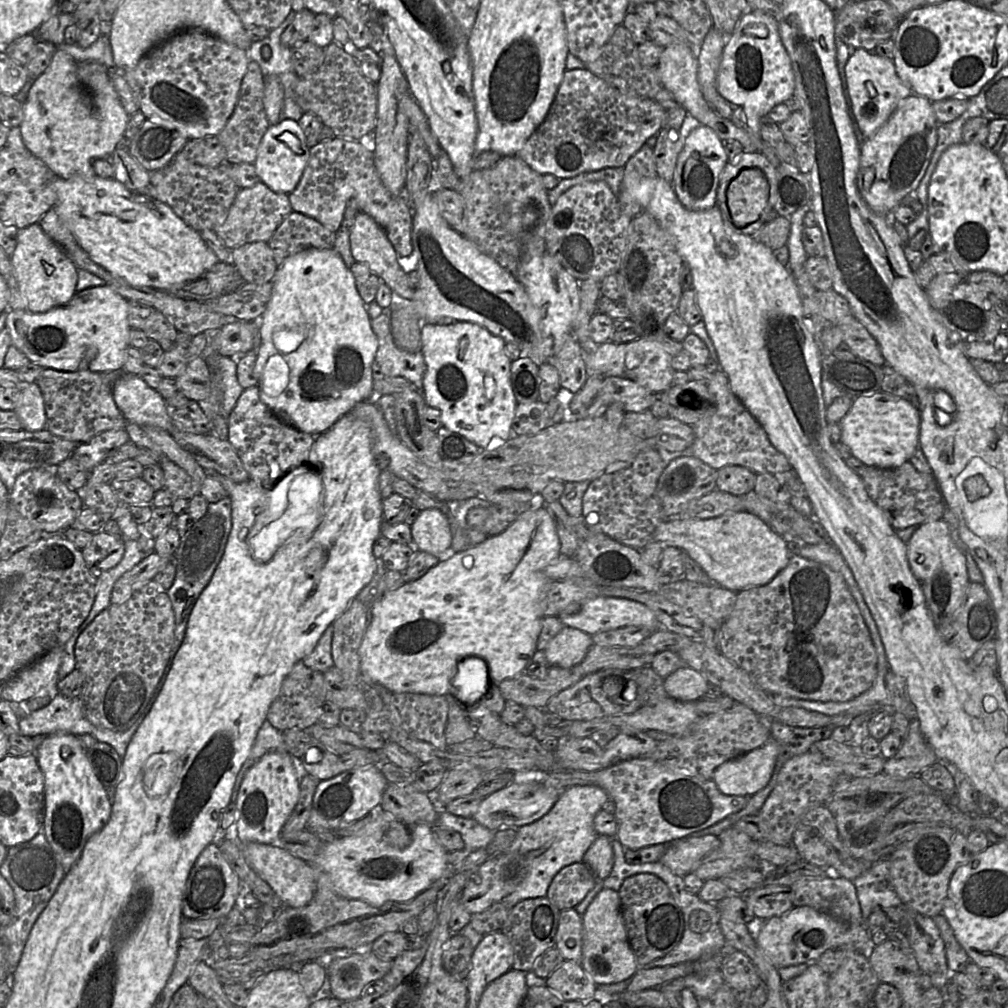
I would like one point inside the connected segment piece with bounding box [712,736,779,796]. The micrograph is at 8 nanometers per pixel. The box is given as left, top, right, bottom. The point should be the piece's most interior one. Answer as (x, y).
(747, 774)

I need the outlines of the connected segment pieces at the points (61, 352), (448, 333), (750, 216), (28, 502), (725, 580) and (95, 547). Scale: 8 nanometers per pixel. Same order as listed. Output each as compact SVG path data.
M108 284L77 292L67 303L44 313L12 310L5 327L12 344L30 361L60 371L102 373L120 370L124 365L125 350L130 345L128 300Z
M466 321L423 323L421 352L426 364L423 396L428 406L441 411L442 426L482 449L489 449L512 437L518 402L511 385L511 360L502 338L481 325Z
M745 168L729 183L727 205L736 227L759 219L769 196L769 184L759 168Z
M40 469L28 470L16 478L14 487L9 492L9 501L22 516L45 534L62 533L66 528L71 527L85 507L80 490L69 488L57 475Z
M746 511L709 519L665 519L654 530L651 541L686 552L703 569L710 583L734 592L769 583L787 566L793 554L783 536L758 516Z
M102 530L94 533L89 545L82 549L82 554L95 578L122 560L125 553L124 541L122 537L112 536Z

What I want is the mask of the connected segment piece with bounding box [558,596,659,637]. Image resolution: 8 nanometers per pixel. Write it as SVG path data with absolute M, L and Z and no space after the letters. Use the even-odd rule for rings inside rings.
M616 597L591 598L577 613L558 617L564 626L578 629L591 637L599 632L627 626L640 626L651 631L659 628L655 614L647 606Z

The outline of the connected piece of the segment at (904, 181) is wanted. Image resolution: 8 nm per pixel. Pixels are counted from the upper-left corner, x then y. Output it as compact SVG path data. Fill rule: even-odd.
M912 93L901 101L880 129L865 139L860 147L857 187L873 212L891 216L901 200L917 189L937 144L939 125L932 102Z

